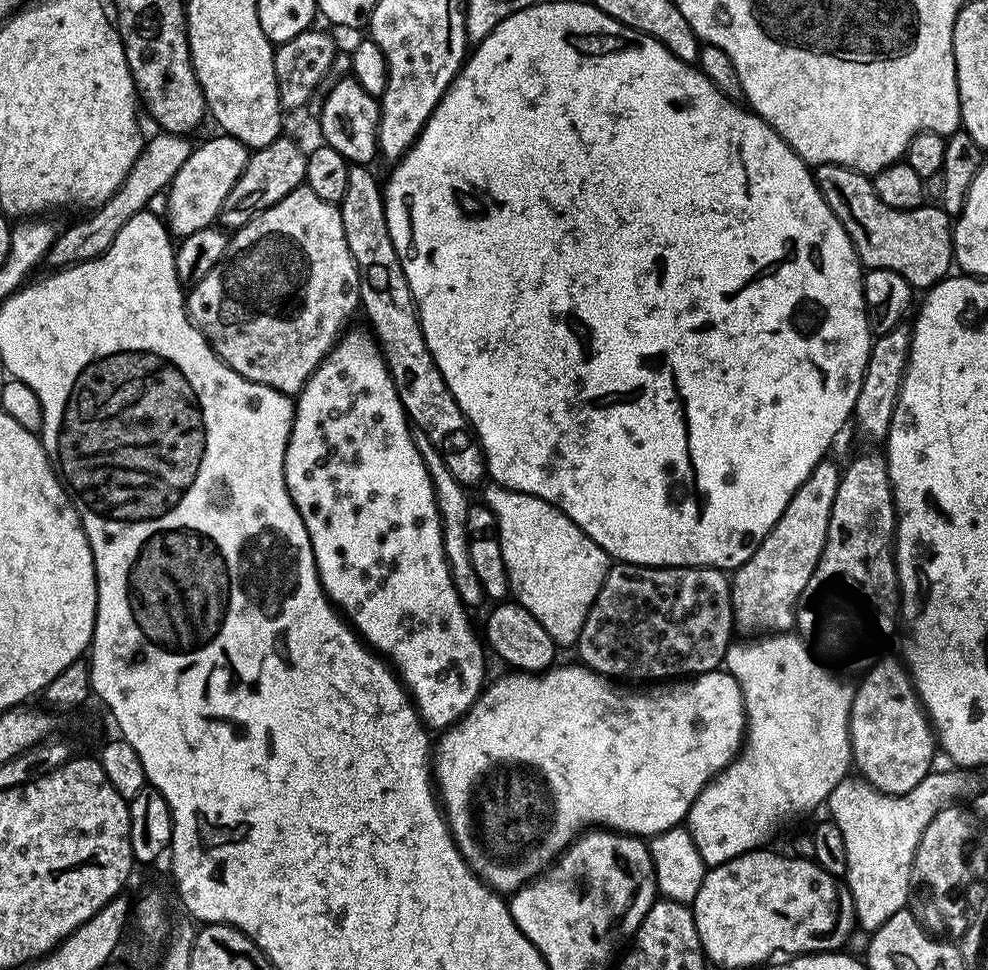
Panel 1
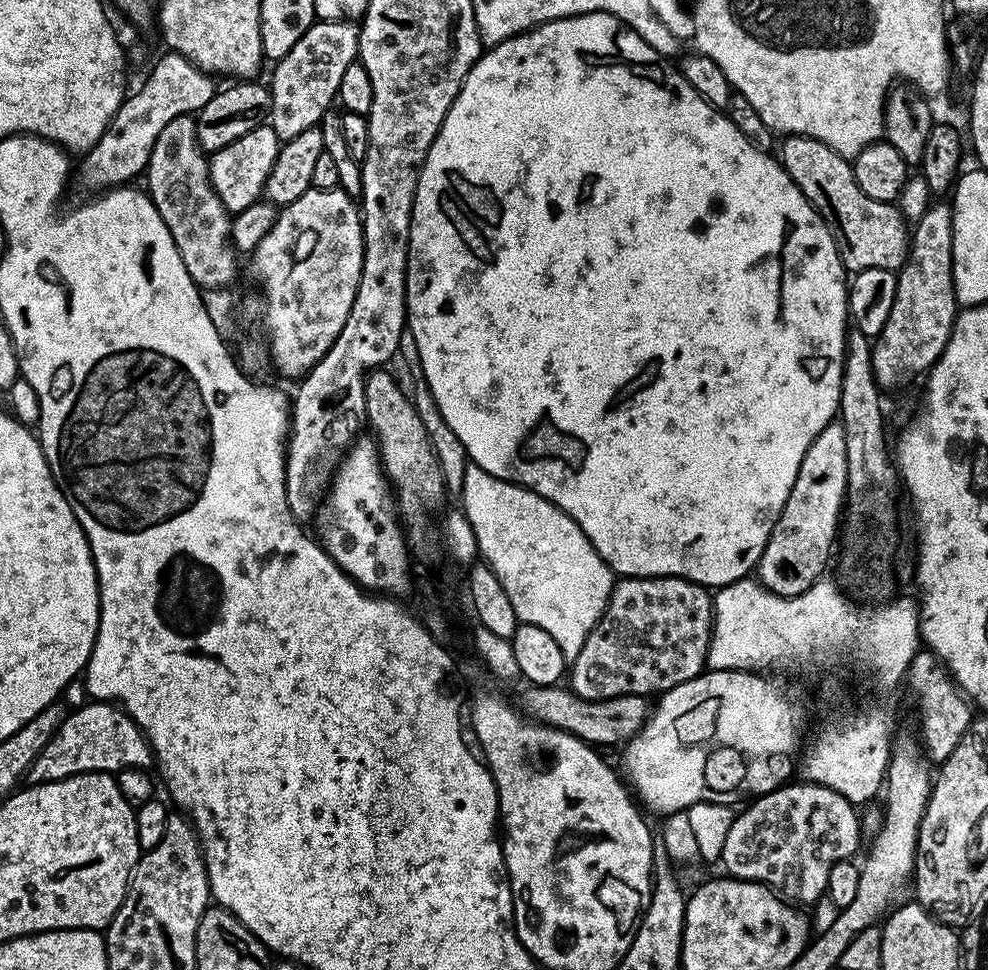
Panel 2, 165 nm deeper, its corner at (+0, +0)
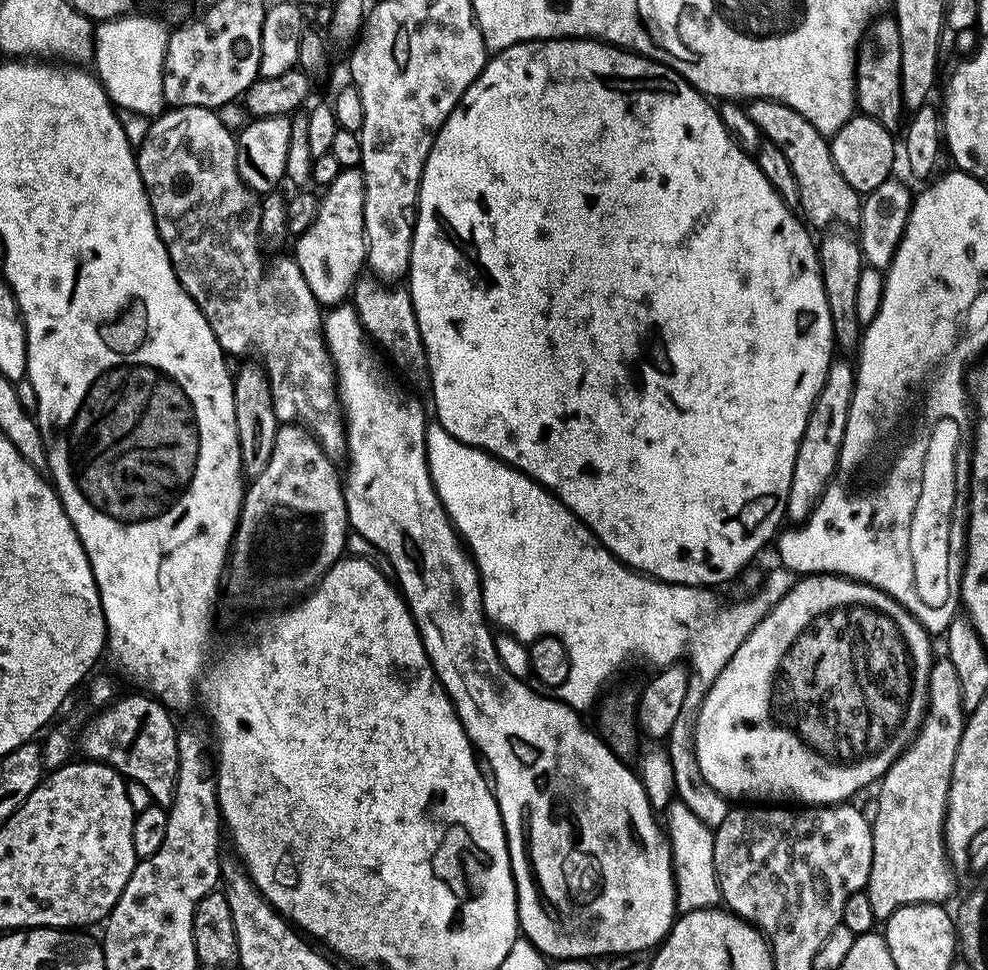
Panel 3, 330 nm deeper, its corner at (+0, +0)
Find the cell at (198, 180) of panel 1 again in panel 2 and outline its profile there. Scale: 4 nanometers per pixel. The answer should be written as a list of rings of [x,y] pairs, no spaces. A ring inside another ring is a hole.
[[[268,122],[257,125],[248,134],[242,135],[237,141],[230,142],[224,149],[211,153],[208,161],[208,173],[212,179],[218,198],[226,206],[230,214],[240,213],[251,204],[259,201],[264,195],[266,178],[274,166],[274,158],[278,158],[281,141]]]

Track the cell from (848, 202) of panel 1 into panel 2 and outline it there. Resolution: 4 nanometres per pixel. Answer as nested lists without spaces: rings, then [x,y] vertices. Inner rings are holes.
[[[785,136],[779,141],[778,159],[784,165],[790,178],[806,194],[808,201],[818,210],[818,214],[826,222],[826,226],[831,228],[832,237],[836,239],[836,249],[840,255],[845,269],[849,273],[855,274],[862,270],[890,270],[896,272],[904,264],[904,259],[908,257],[908,242],[910,239],[910,228],[906,223],[903,213],[899,207],[892,202],[878,202],[878,198],[870,198],[870,194],[865,194],[862,186],[854,178],[849,157],[840,156],[830,146],[818,142],[809,136]]]

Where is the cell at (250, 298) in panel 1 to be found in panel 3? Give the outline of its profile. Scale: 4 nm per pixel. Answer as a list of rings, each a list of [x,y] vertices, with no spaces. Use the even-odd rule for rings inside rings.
[[[345,168],[323,192],[313,224],[295,237],[294,259],[308,279],[310,290],[318,303],[322,306],[340,306],[349,299],[361,275],[360,267],[363,269],[366,264],[364,174],[359,168]]]

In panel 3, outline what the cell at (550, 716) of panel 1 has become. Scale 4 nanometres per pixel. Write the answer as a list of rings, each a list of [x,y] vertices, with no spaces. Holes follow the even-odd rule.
[[[808,574],[797,579],[793,588],[764,615],[762,622],[754,626],[746,642],[742,642],[742,646],[738,646],[738,650],[734,650],[734,654],[723,661],[717,671],[717,680],[698,710],[697,724],[693,726],[693,750],[702,777],[706,778],[714,790],[736,802],[764,802],[767,796],[773,796],[776,802],[792,801],[800,806],[851,801],[855,792],[870,787],[872,783],[873,787],[884,779],[890,766],[900,757],[901,751],[911,744],[920,731],[924,713],[928,711],[928,683],[934,659],[932,640],[929,632],[893,596],[863,584],[861,580],[849,580],[846,576],[831,574]]]

